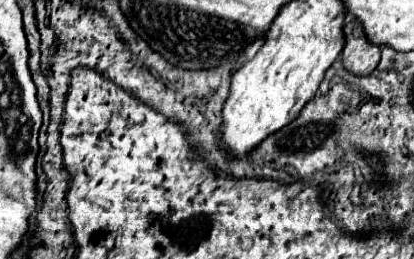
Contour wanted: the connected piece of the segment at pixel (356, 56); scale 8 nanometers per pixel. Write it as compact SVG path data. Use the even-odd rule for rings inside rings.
M352 20L344 26L346 46L342 50L342 62L346 70L356 76L368 76L380 62L380 46L368 42L364 28L358 20Z

